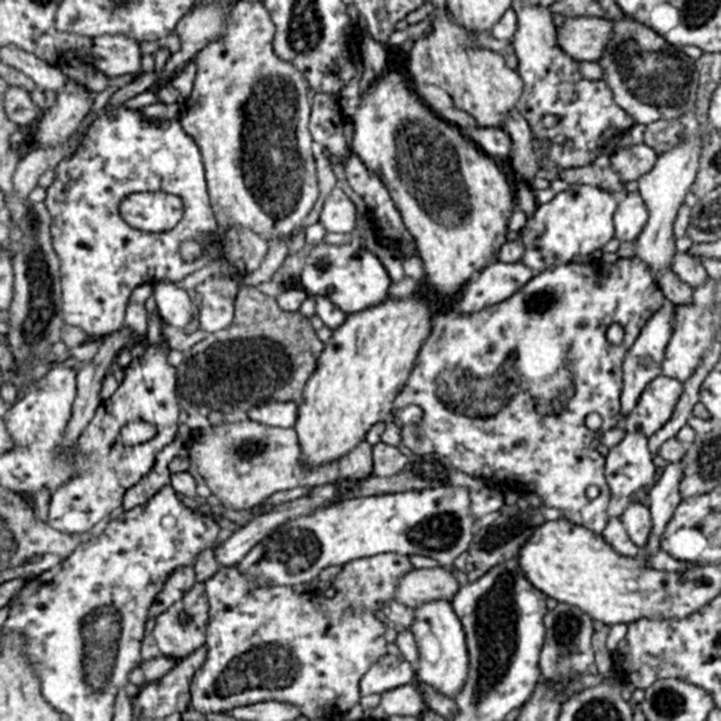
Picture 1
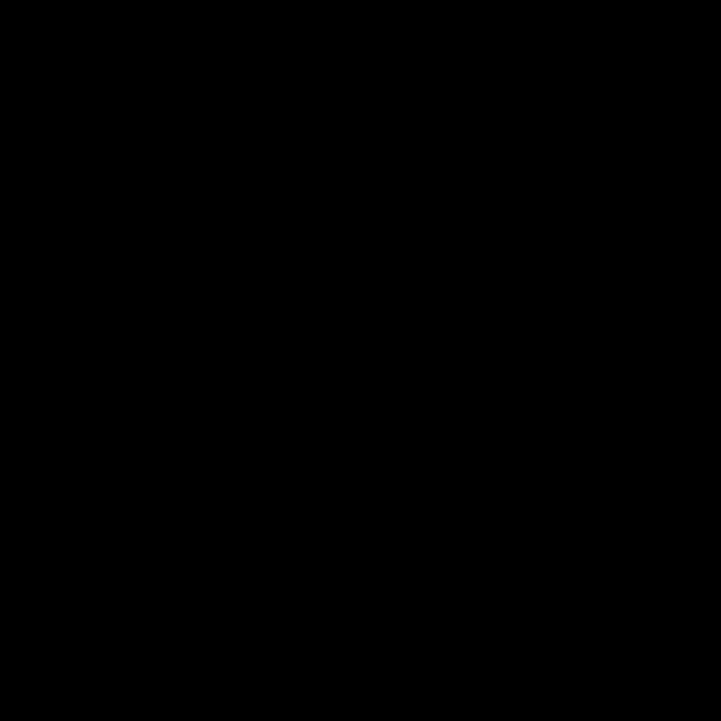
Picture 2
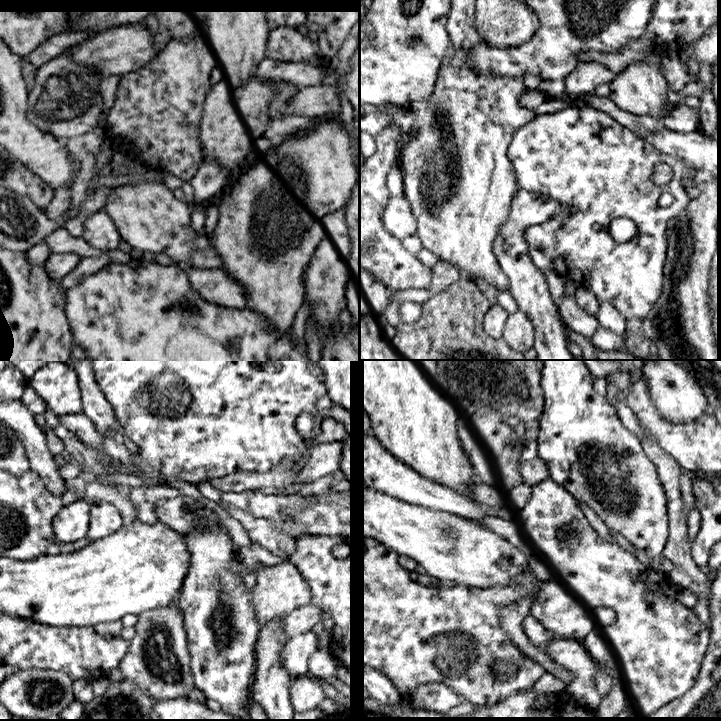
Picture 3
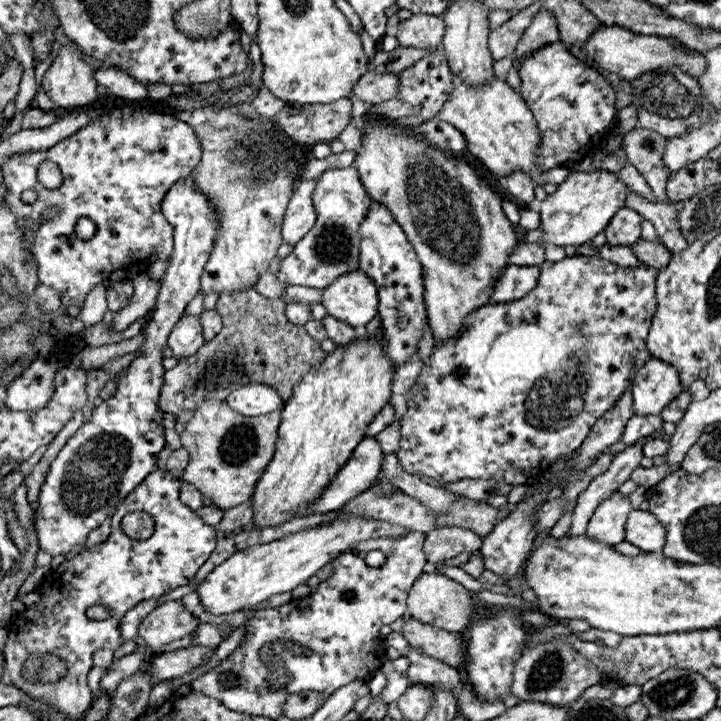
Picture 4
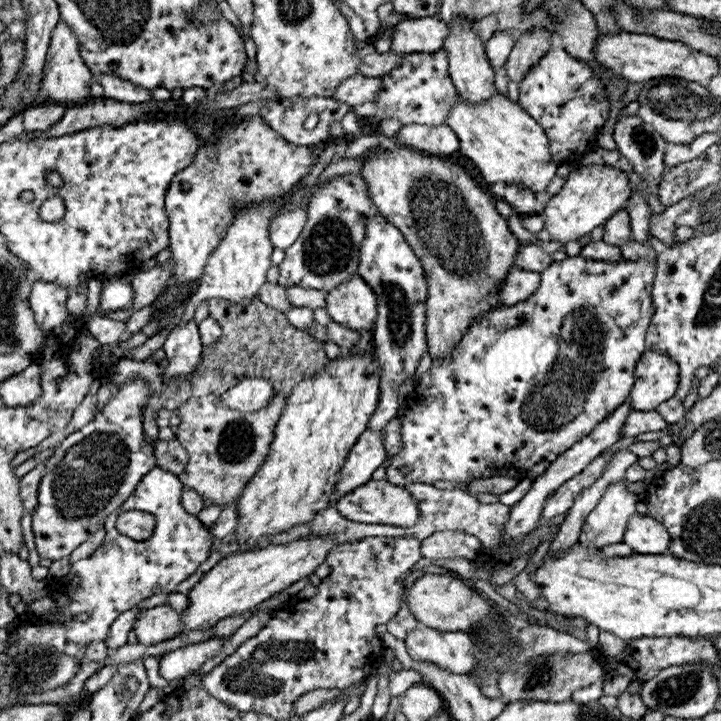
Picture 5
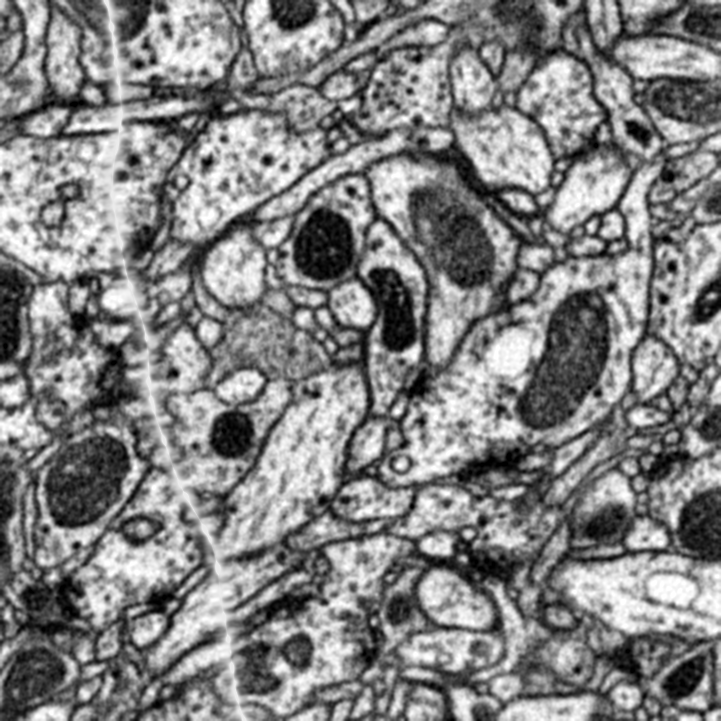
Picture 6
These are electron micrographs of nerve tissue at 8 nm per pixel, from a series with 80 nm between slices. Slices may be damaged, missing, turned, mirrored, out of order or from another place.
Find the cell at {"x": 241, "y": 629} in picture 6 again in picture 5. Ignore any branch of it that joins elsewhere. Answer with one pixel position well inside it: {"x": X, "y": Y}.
{"x": 180, "y": 664}

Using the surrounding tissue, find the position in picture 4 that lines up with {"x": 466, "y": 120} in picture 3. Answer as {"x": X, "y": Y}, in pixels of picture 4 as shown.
{"x": 242, "y": 118}

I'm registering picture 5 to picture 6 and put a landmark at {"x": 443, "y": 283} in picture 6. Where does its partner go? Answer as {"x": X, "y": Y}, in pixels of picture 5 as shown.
{"x": 444, "y": 287}

